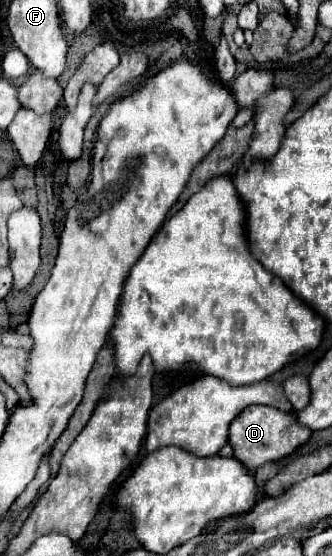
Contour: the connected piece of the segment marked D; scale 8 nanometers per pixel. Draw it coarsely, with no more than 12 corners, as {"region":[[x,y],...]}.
{"region":[[246,407],[230,425],[250,473],[310,439],[296,413]]}

